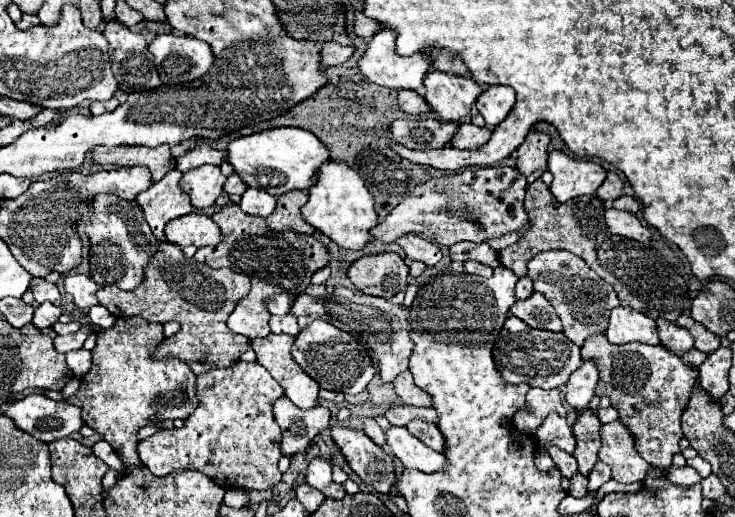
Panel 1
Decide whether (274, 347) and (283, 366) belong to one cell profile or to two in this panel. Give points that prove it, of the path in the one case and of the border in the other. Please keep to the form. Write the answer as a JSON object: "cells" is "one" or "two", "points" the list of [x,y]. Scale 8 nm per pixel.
{"cells":"one","points":[[278,357]]}

